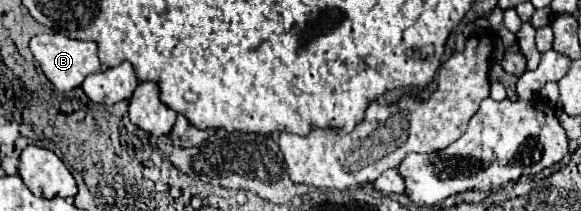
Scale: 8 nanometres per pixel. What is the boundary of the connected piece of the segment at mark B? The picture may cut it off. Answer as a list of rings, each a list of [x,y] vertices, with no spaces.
[[[38,34],[30,40],[30,50],[34,58],[40,62],[42,72],[46,78],[54,84],[56,90],[68,92],[72,88],[78,88],[88,74],[94,74],[100,70],[100,60],[98,60],[98,46],[94,42],[82,42],[82,40],[72,40],[62,34]]]

